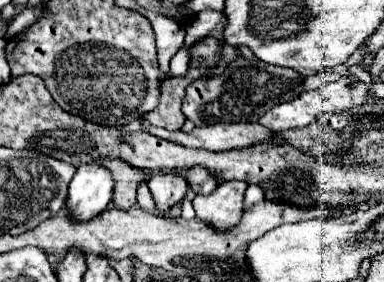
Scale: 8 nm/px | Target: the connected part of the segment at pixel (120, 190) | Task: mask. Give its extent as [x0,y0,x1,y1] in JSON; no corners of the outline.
[99,160,145,210]

